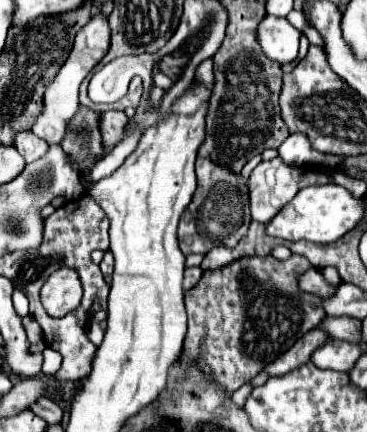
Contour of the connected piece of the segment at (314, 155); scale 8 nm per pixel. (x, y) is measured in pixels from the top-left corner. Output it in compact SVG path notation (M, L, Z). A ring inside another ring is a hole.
M290 134L278 148L278 154L290 166L336 166L336 156L312 150L304 134Z

